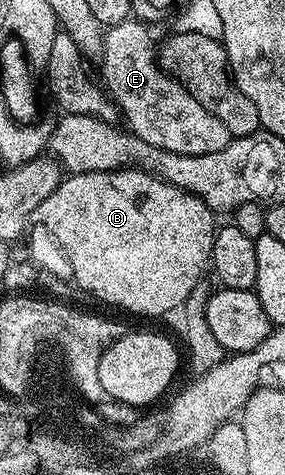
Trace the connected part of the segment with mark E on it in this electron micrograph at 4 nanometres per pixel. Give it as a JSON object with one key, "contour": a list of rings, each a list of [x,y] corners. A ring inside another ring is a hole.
{"contour":[[[128,19],[119,25],[110,26],[105,33],[101,56],[101,81],[111,100],[115,102],[121,117],[127,120],[126,128],[141,139],[145,139],[145,143],[153,143],[153,147],[161,147],[165,151],[181,155],[209,155],[213,151],[221,151],[221,147],[225,147],[233,139],[231,132],[227,130],[225,123],[221,123],[221,119],[217,119],[217,115],[205,111],[205,107],[201,107],[201,103],[197,103],[197,99],[193,99],[193,95],[189,95],[189,91],[185,91],[185,87],[181,87],[179,81],[173,80],[159,66],[157,45],[156,42],[151,42],[151,33],[147,29],[150,28],[144,22]]]}

